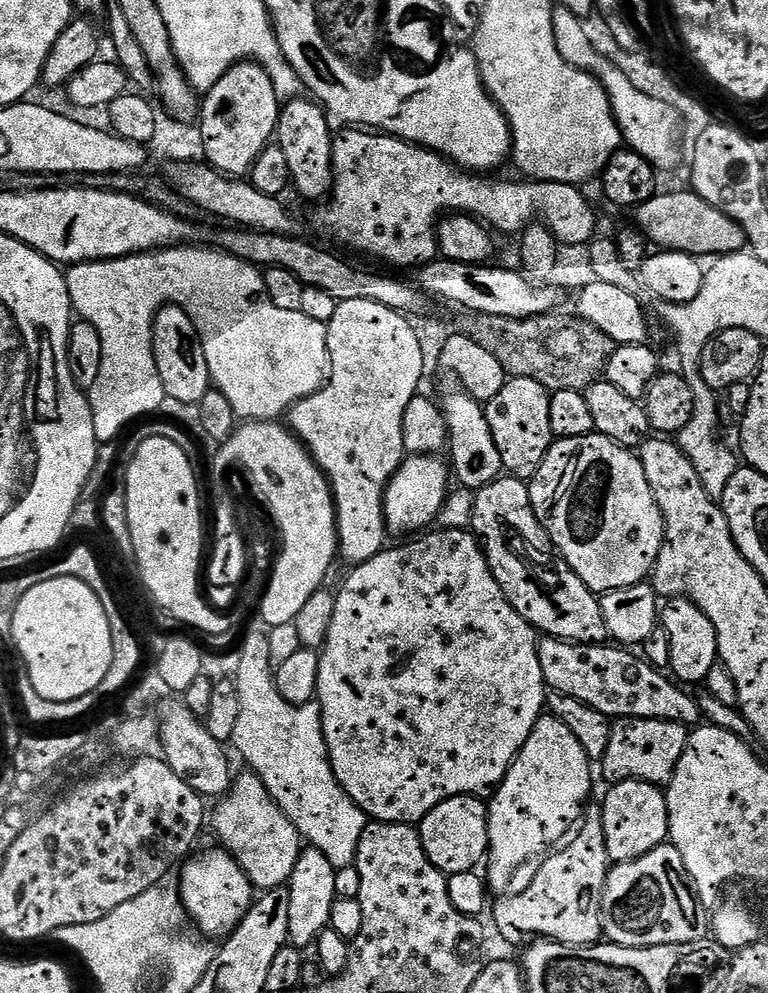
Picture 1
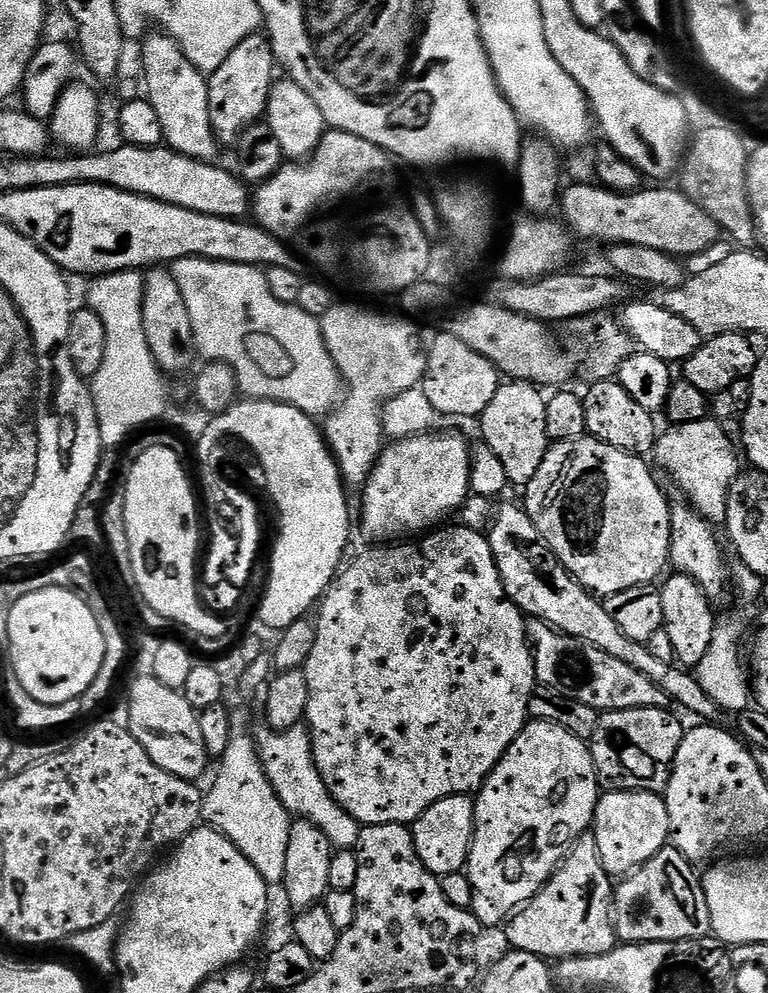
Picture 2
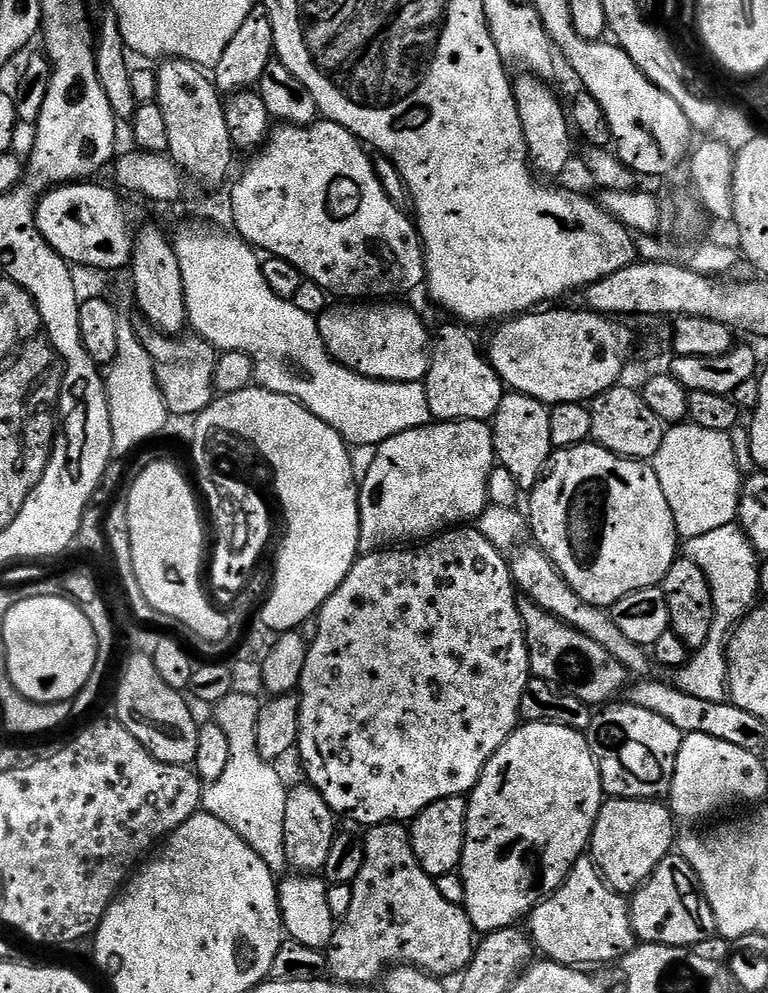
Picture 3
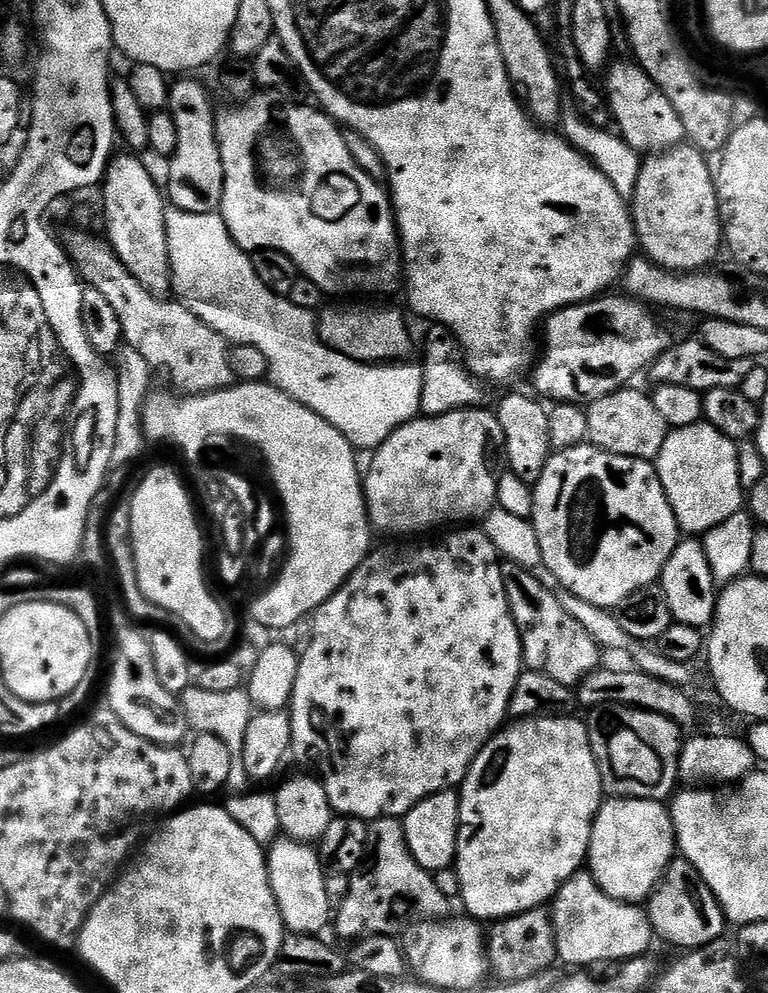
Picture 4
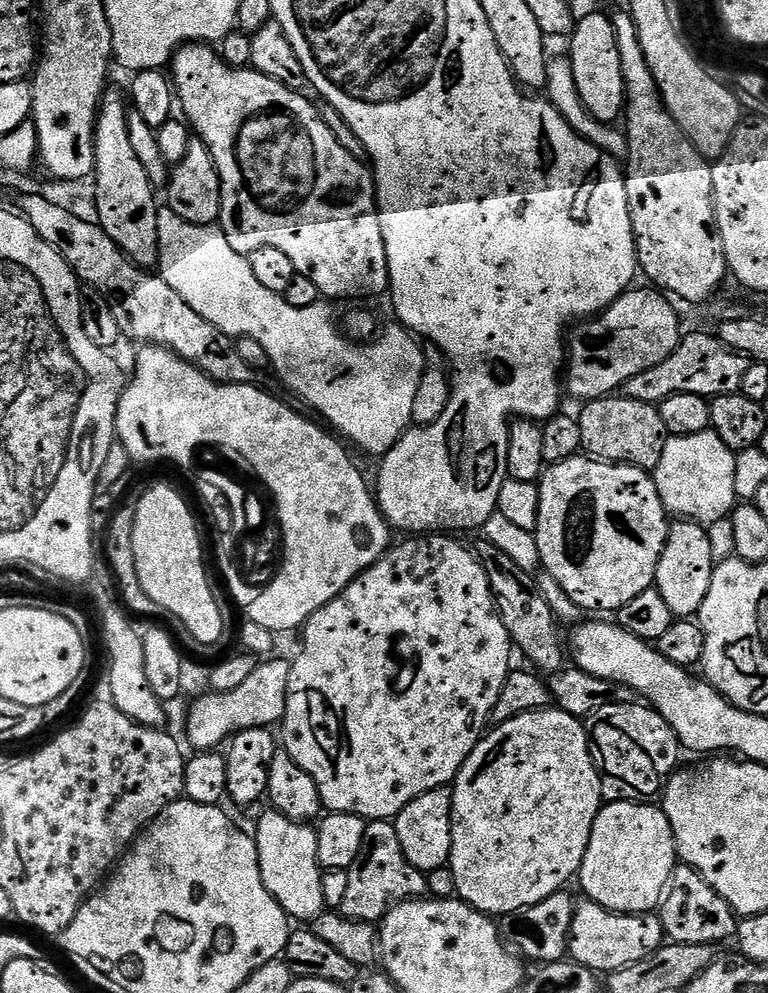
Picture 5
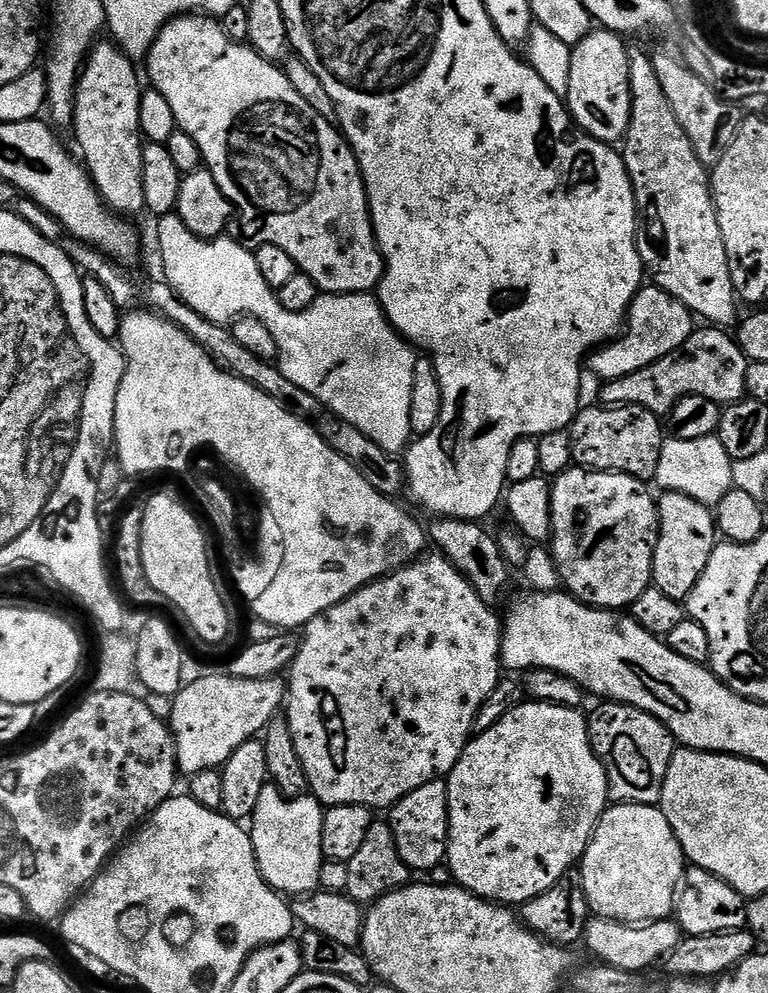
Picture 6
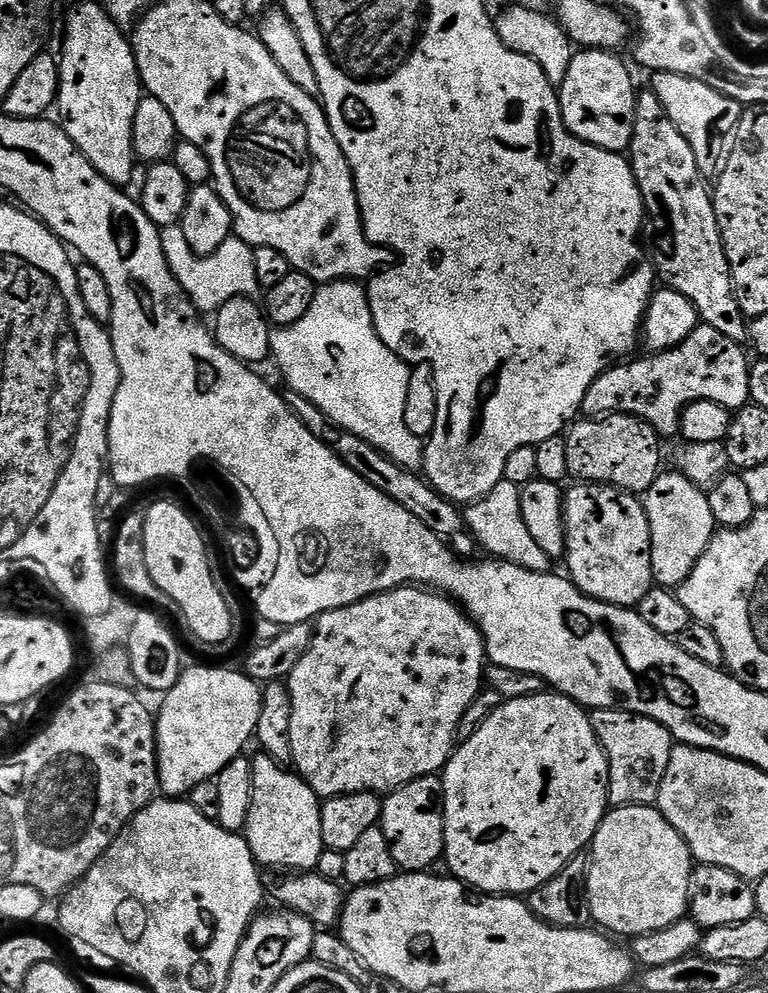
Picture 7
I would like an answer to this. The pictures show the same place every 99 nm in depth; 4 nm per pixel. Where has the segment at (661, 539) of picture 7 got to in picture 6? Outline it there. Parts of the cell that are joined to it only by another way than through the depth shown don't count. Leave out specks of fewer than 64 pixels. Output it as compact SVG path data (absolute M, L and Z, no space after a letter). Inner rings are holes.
M665 491L659 497L658 507L660 533L654 550L652 584L662 590L662 594L670 594L670 598L684 602L694 590L698 578L702 578L702 570L706 570L706 562L710 562L710 554L716 549L716 517L711 507L684 493Z

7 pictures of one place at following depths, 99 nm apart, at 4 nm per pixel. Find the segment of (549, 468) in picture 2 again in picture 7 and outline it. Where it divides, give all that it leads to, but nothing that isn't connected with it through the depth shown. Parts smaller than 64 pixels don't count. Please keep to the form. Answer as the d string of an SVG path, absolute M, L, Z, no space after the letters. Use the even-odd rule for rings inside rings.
M576 482L571 486L573 488L569 492L567 489L563 493L564 554L569 572L567 575L577 590L586 593L591 600L600 600L619 608L635 609L654 586L650 558L650 524L641 497L609 484Z

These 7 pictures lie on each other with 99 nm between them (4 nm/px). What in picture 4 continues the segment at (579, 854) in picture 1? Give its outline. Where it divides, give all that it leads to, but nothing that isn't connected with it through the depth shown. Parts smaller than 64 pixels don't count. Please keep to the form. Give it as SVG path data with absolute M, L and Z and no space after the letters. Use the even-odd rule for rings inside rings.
M581 870L571 876L560 887L551 905L550 917L556 936L556 955L561 964L576 964L572 966L587 966L589 964L609 964L615 960L629 960L635 956L645 955L649 951L654 933L647 911L635 904L623 904L620 900L610 898L596 885L591 872Z

